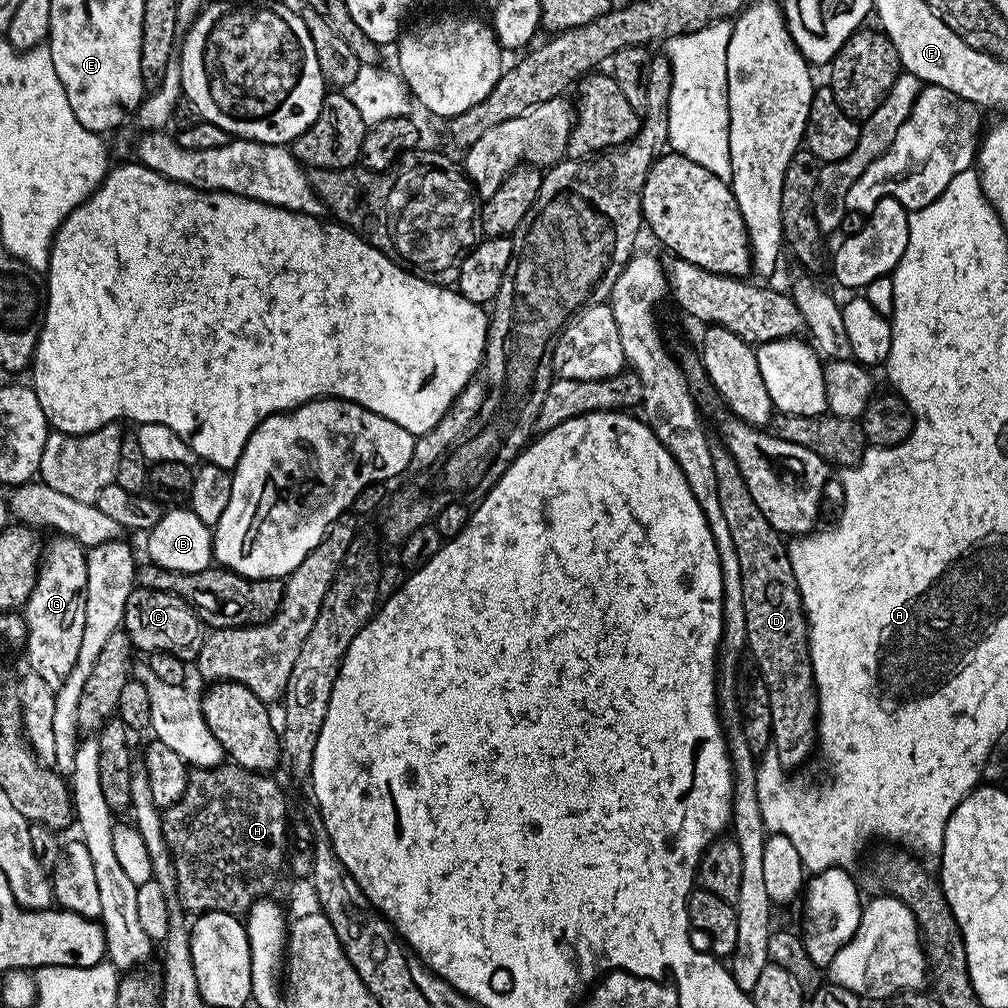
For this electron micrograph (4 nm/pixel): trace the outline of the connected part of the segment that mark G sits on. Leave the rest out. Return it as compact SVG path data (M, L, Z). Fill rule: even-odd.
M56 534L52 538L52 545L49 548L47 545L46 551L43 553L36 585L27 604L22 609L22 615L24 624L28 627L26 637L27 667L55 690L66 682L66 674L70 674L70 670L74 670L74 662L78 662L78 649L82 643L82 626L86 626L84 591L86 590L86 558L88 553L84 545L66 535Z

